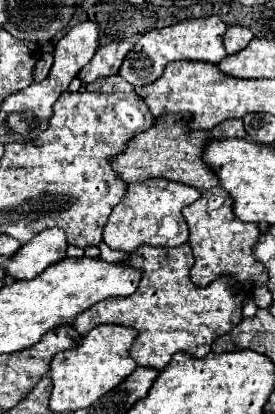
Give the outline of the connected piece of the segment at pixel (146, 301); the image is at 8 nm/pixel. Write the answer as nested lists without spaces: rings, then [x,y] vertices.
[[[189,244],[175,248],[139,246],[129,254],[129,260],[121,260],[119,264],[143,270],[137,292],[93,304],[87,312],[75,316],[75,324],[71,324],[71,328],[75,328],[79,336],[85,336],[97,324],[121,324],[135,328],[137,338],[131,346],[131,358],[139,366],[163,370],[171,356],[179,350],[189,352],[195,358],[205,356],[211,350],[213,340],[227,334],[243,318],[241,304],[245,300],[245,290],[233,278],[223,276],[205,288],[191,282],[189,270],[193,266],[193,254]]]

